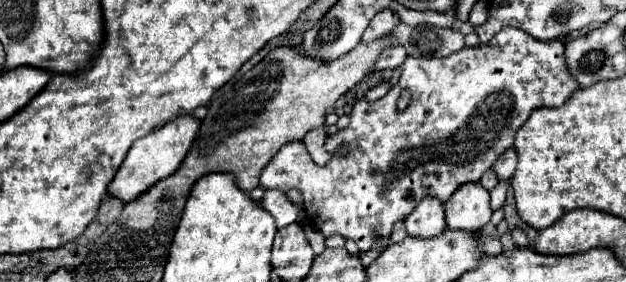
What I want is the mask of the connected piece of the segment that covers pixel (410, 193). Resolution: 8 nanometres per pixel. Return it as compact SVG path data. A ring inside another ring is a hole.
M504 28L504 30L500 30L490 42L478 44L478 46L474 46L474 48L464 46L460 52L450 54L450 56L446 56L446 58L408 58L408 60L402 64L402 74L400 74L398 84L392 86L390 92L388 92L384 98L380 98L380 100L376 100L376 102L358 100L358 102L354 104L352 112L350 112L350 126L346 126L344 130L338 130L336 134L332 134L332 136L326 138L326 150L328 150L328 152L334 152L340 144L348 144L348 146L350 146L350 154L348 154L346 158L332 156L332 160L330 160L328 164L318 166L318 164L312 160L312 156L310 156L310 152L306 150L306 144L304 144L302 140L290 142L290 144L286 144L286 146L282 146L282 150L278 150L278 154L266 164L266 168L264 168L262 176L260 176L260 186L266 188L266 190L268 190L268 188L280 188L280 190L284 190L284 192L288 192L288 190L292 190L292 188L298 188L298 190L304 194L304 210L306 210L306 214L312 218L312 222L316 224L316 228L318 228L326 238L332 236L332 234L340 234L340 236L344 236L344 238L352 238L352 240L358 244L358 248L360 248L362 252L366 252L366 250L372 248L372 244L374 244L374 240L376 240L378 236L390 236L394 222L406 218L406 216L416 208L416 204L418 204L424 196L436 196L436 198L440 198L442 202L446 202L446 200L452 196L452 192L454 192L460 184L478 182L480 176L482 176L488 168L492 168L492 164L498 160L498 156L500 156L506 148L512 146L514 134L518 132L518 128L522 126L522 122L526 122L526 118L530 116L530 110L544 108L544 106L548 106L548 108L560 106L566 98L570 98L570 94L572 94L574 90L578 90L578 82L574 82L574 78L570 76L570 72L568 72L568 68L566 68L566 62L564 62L564 44L560 44L560 40L554 40L554 42L538 42L536 38L530 38L530 34L526 34L524 30L518 30L518 28ZM402 90L408 90L408 92L410 92L410 104L408 104L408 108L406 108L402 114L398 114L398 112L396 112L396 104L398 104L398 98L400 98Z

